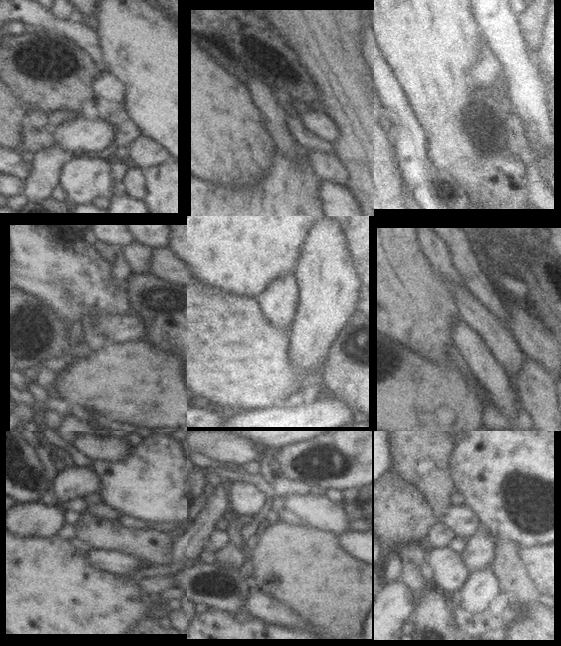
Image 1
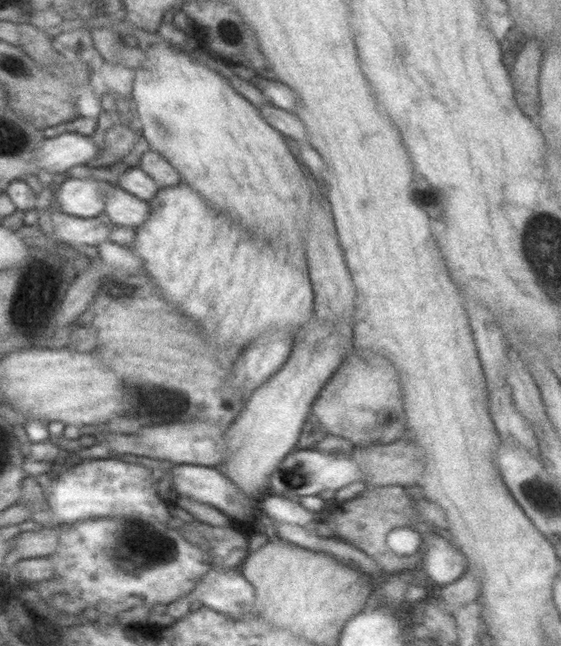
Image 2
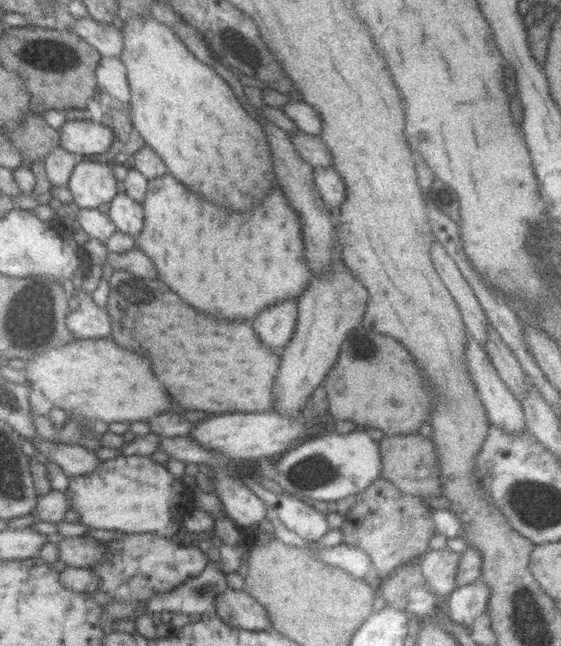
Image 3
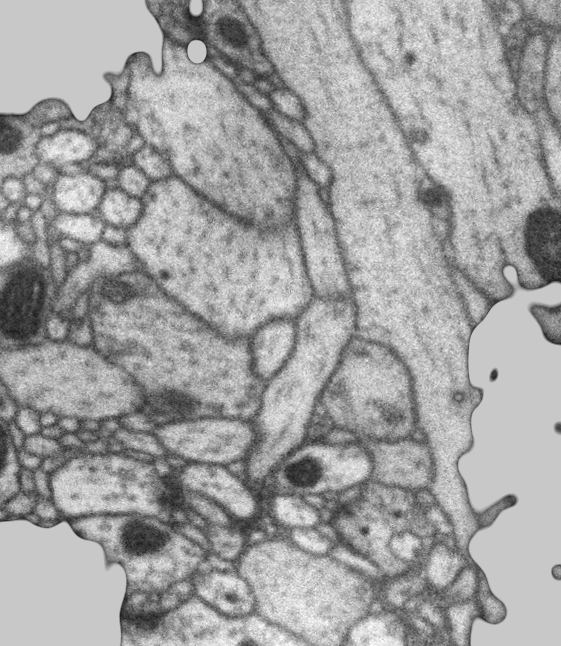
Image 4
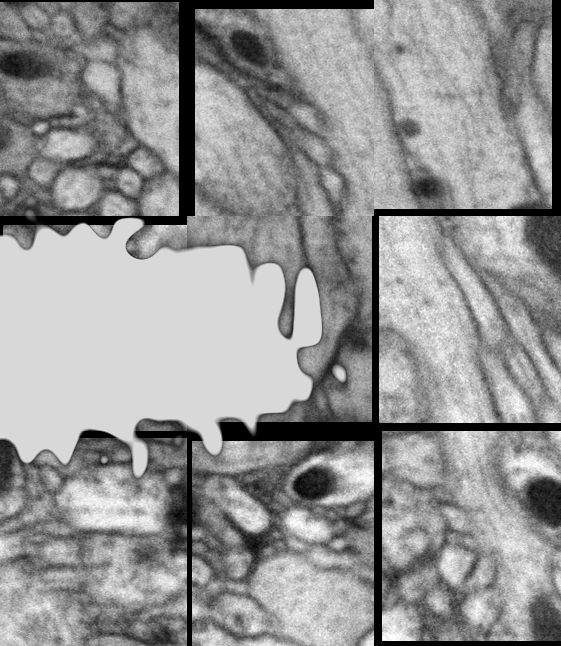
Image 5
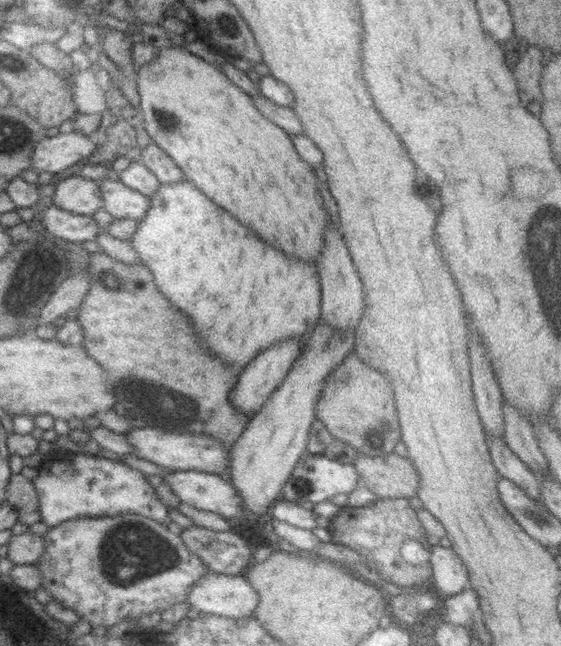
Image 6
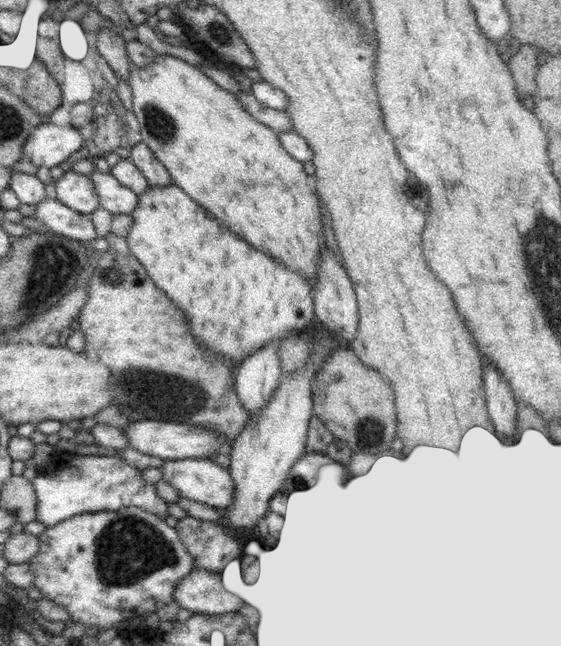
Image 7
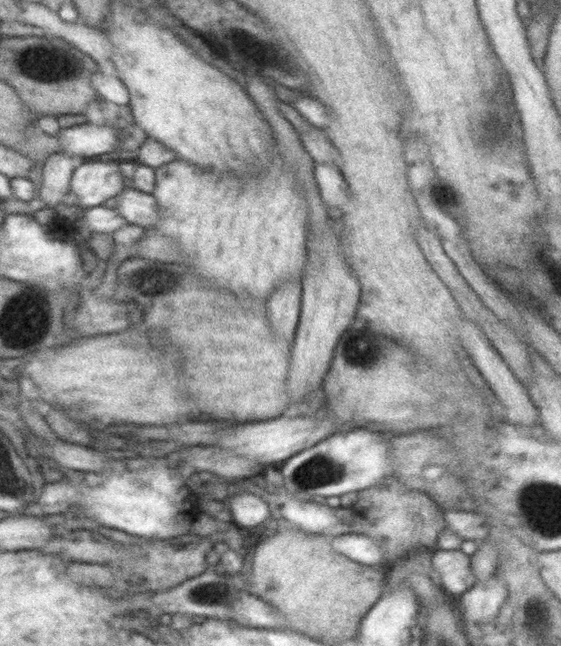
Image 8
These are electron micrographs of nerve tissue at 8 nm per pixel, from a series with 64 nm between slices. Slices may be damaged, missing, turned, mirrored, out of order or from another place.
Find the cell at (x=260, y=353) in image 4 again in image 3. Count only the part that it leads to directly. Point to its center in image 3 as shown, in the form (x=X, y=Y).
(x=275, y=325)

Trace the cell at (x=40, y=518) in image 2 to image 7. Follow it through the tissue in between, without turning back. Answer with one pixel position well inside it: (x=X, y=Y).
(x=18, y=495)

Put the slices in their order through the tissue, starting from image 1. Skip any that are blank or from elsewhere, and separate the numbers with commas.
1, 8, 3, 5, 4, 2, 6, 7

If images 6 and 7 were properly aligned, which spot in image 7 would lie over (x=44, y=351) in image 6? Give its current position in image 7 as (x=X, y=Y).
(x=55, y=356)

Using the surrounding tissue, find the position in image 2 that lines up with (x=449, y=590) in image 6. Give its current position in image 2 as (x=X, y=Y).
(x=439, y=579)

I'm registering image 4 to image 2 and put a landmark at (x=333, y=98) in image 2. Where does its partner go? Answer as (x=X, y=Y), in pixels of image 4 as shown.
(x=336, y=106)

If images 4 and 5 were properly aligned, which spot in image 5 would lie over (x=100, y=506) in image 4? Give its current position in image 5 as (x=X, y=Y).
(x=103, y=521)

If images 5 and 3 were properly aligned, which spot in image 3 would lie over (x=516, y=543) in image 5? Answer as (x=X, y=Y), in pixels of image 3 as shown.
(x=499, y=542)

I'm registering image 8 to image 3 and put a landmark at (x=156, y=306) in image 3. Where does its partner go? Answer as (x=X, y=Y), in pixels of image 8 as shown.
(x=170, y=293)

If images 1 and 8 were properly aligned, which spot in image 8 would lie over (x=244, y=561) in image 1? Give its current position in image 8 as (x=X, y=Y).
(x=244, y=570)

